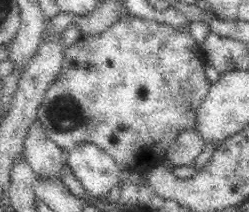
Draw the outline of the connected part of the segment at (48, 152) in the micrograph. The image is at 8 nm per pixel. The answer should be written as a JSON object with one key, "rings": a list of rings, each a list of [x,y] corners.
{"rings":[[[37,119],[32,120],[24,136],[25,157],[35,171],[37,178],[49,175],[59,177],[61,163],[65,162],[65,153],[45,133],[45,128]]]}

